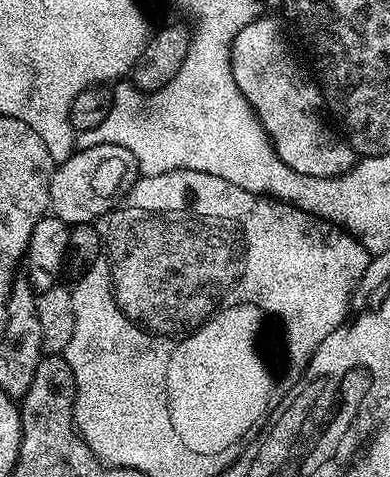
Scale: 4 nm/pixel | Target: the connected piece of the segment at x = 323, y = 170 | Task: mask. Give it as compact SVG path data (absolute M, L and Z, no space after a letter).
M257 18L249 22L249 26L245 26L237 34L231 47L231 69L233 80L237 82L237 90L245 94L245 102L249 102L265 134L271 139L277 158L281 158L281 162L285 162L289 170L297 170L297 174L309 174L313 178L333 178L345 174L352 164L356 163L357 155L355 156L354 150L323 121L323 116L319 113L318 86L303 77L303 72L295 65L278 26L271 20L263 19Z

